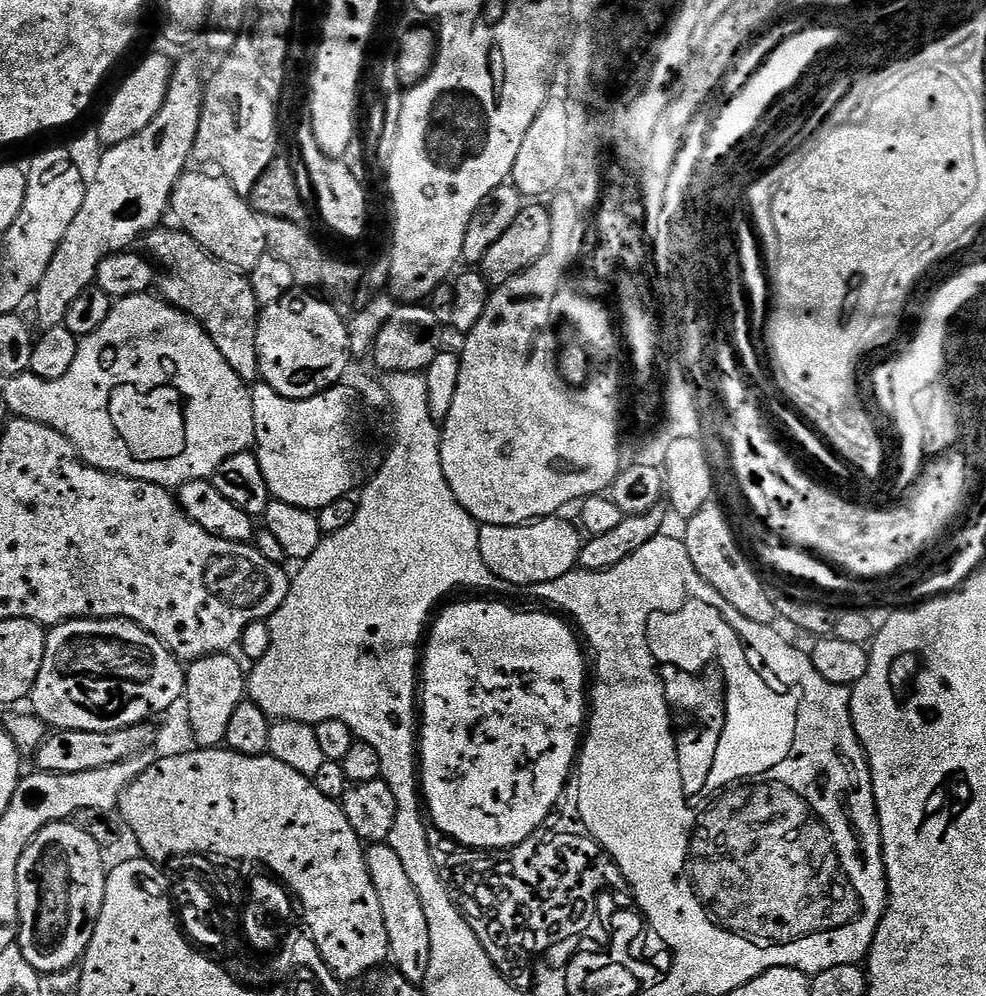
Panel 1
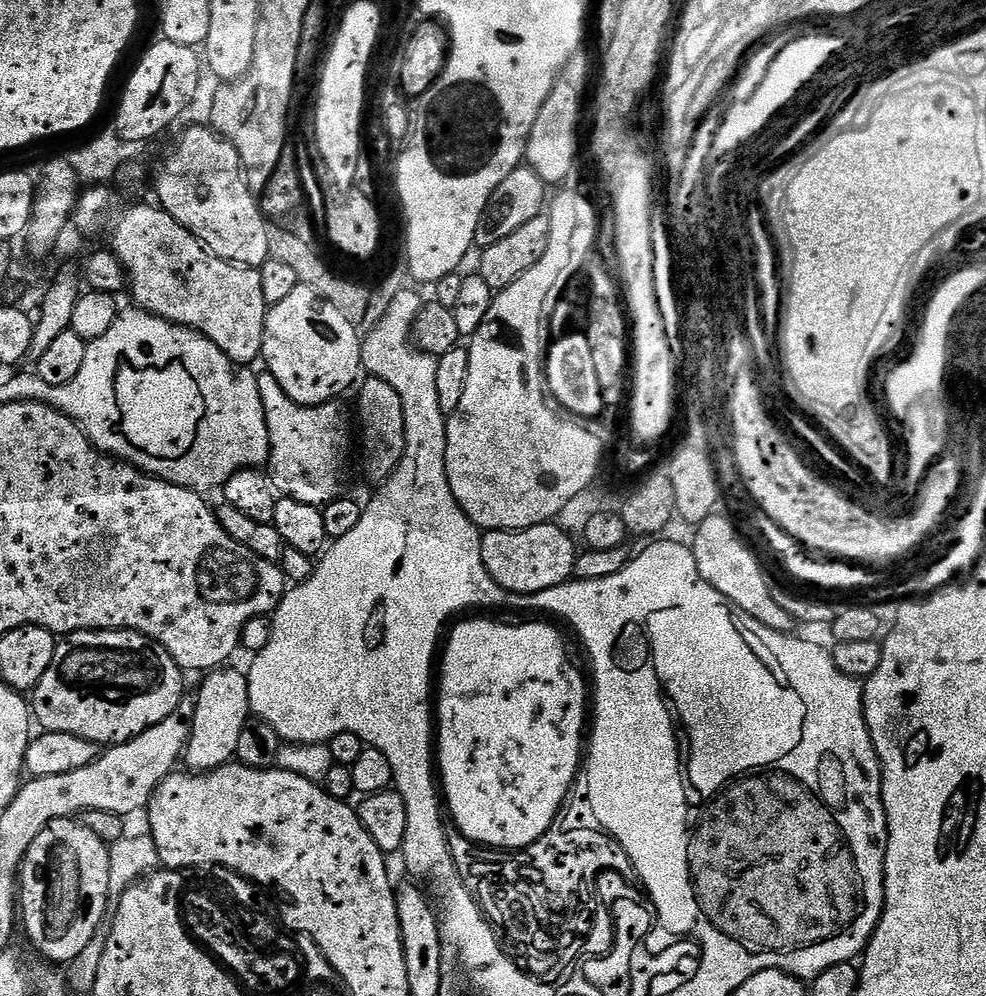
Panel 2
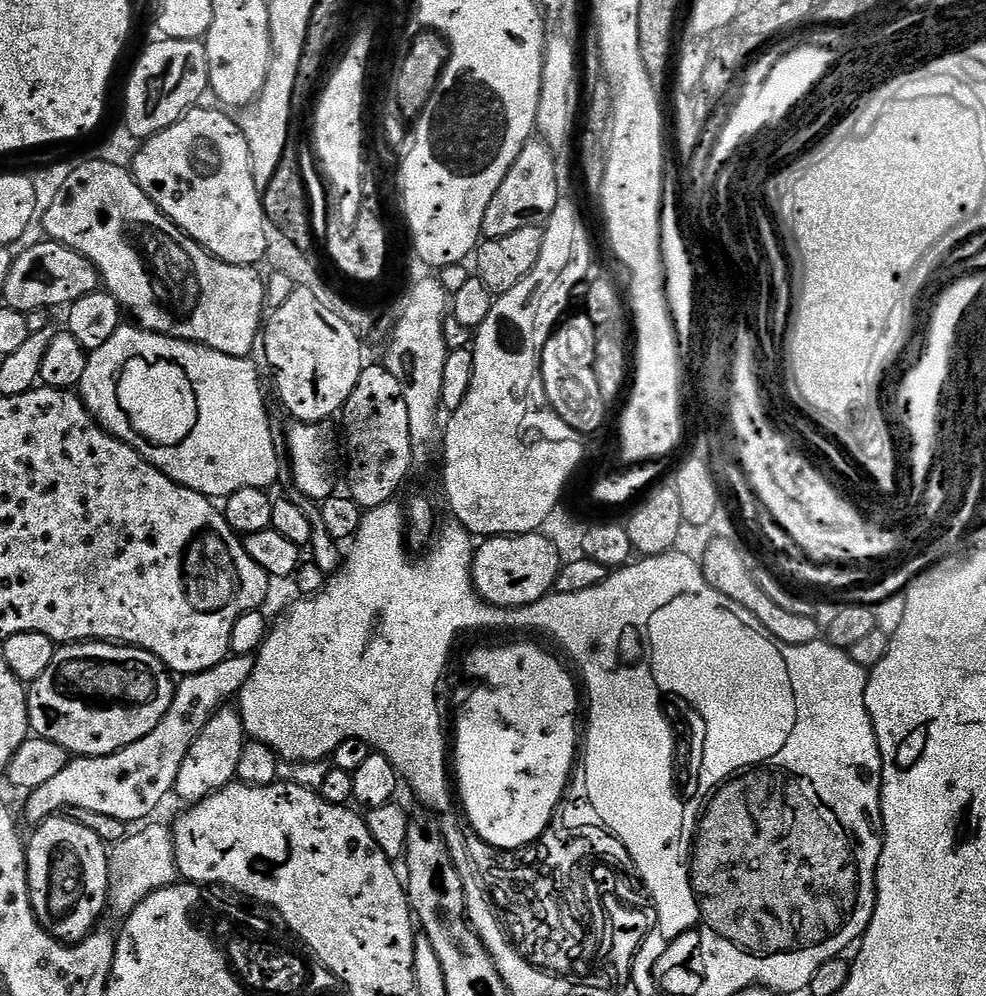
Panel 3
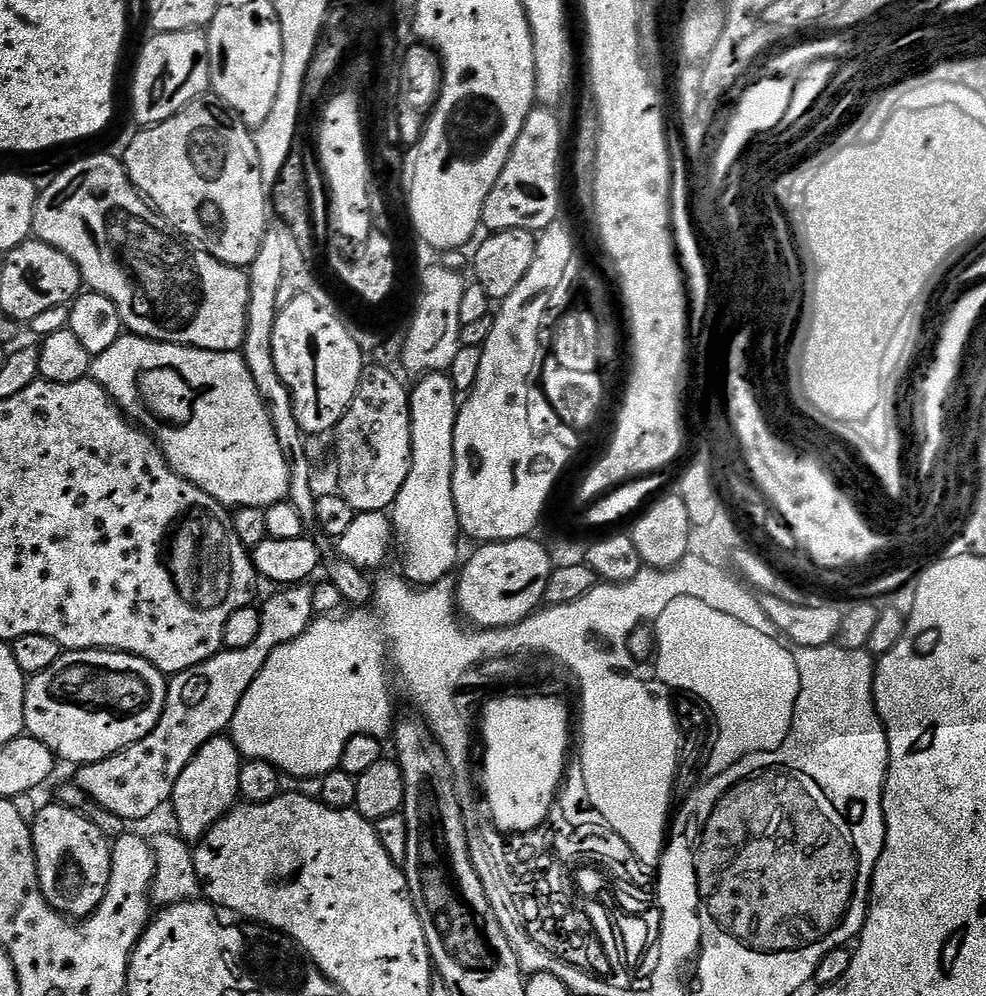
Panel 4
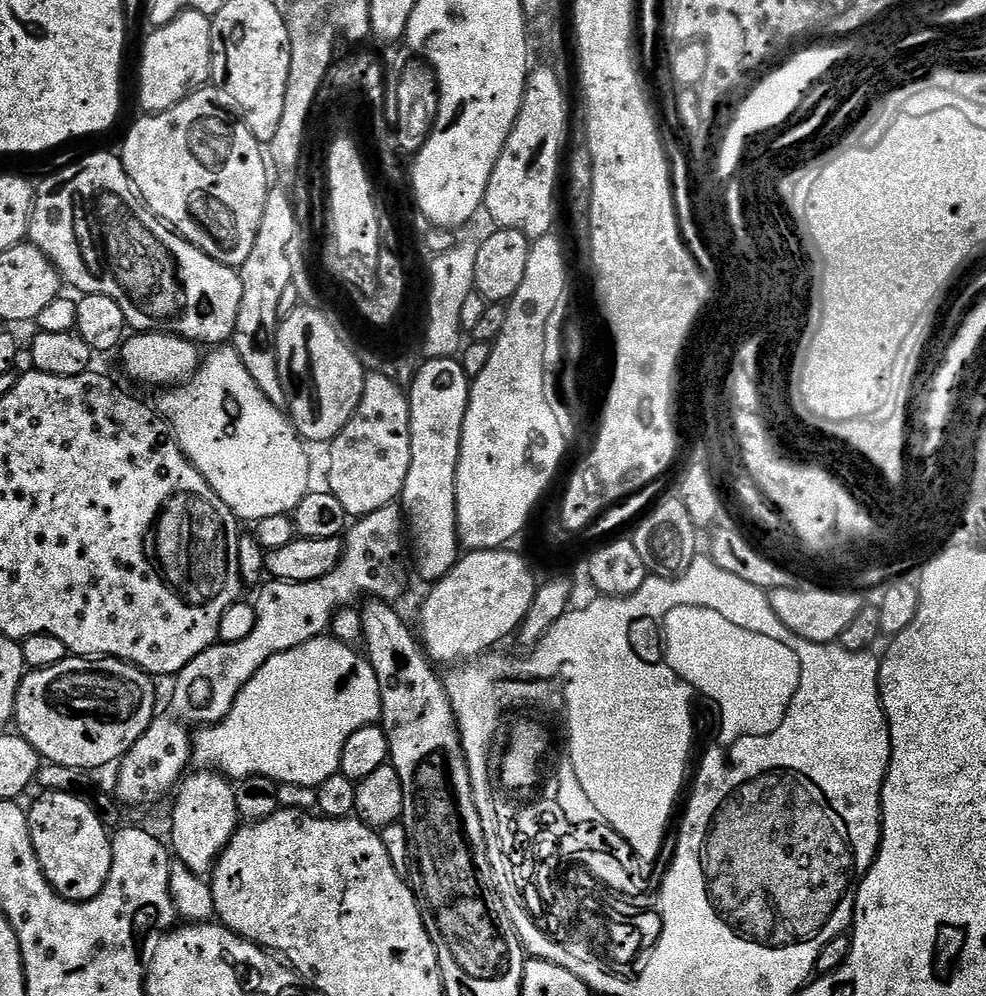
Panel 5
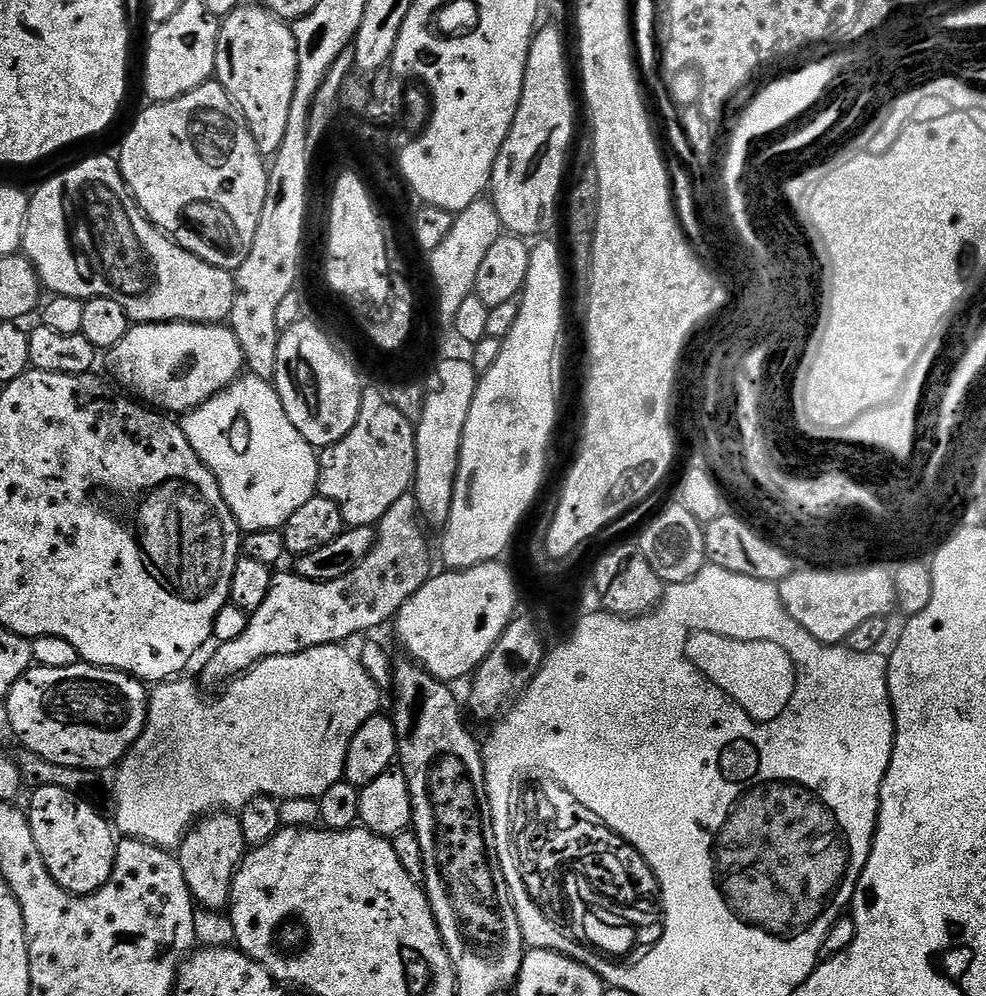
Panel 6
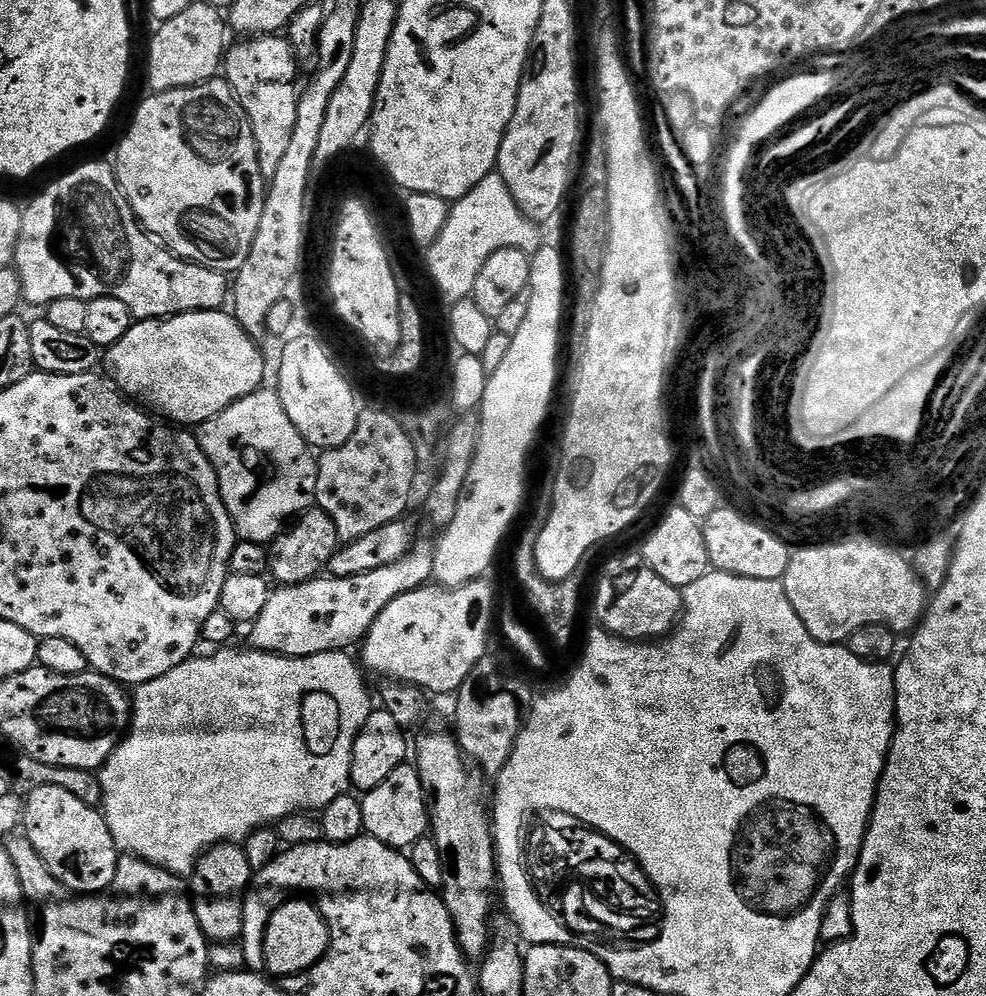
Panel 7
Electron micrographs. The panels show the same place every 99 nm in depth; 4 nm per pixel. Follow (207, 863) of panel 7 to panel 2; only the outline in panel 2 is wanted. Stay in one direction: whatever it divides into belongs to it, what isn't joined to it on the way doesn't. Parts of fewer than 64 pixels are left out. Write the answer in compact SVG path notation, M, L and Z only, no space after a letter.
M221 666L205 675L200 690L194 694L196 709L192 715L192 734L188 738L186 755L182 764L193 774L213 772L224 764L233 763L238 750L238 737L253 715L250 706L248 677L233 666Z

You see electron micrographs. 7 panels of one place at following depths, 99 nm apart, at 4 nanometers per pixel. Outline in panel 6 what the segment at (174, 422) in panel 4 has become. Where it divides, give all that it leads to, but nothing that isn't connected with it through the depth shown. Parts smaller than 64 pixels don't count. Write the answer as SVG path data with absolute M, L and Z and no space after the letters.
M241 375L230 387L222 389L217 396L210 397L205 404L187 413L183 417L182 427L190 446L194 446L194 454L198 454L198 458L202 458L214 474L226 506L245 533L283 529L290 514L317 495L320 473L317 449L306 442L298 430L294 430L290 418L286 418L286 410L275 387L261 376Z

